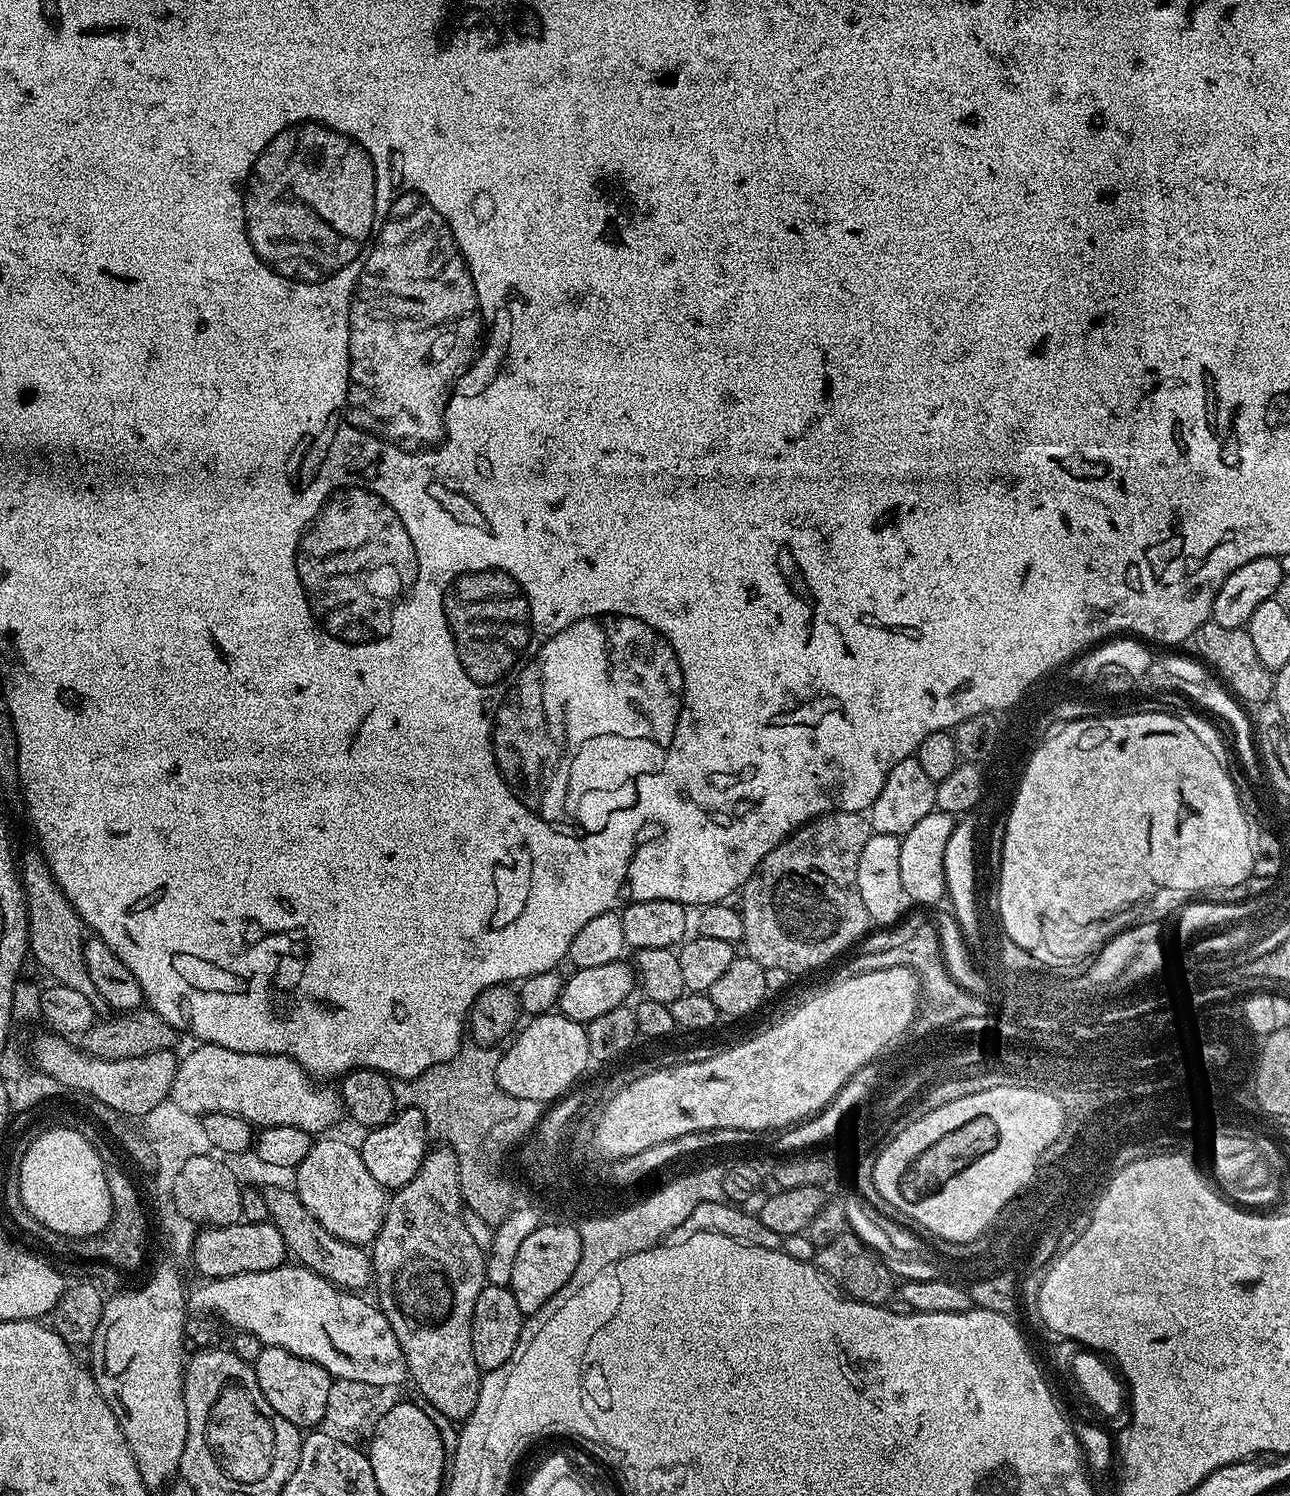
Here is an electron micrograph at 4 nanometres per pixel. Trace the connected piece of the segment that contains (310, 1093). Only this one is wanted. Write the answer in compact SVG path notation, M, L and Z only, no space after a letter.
M203 1042L195 1045L197 1048L193 1052L188 1052L177 1063L176 1077L172 1083L172 1095L171 1101L176 1103L182 1108L182 1110L189 1111L190 1114L199 1116L201 1118L214 1114L215 1112L221 1112L222 1114L234 1114L235 1116L242 1117L243 1120L248 1121L253 1126L259 1126L260 1128L269 1128L270 1126L298 1126L302 1130L313 1134L324 1134L327 1128L332 1128L340 1120L340 1112L342 1116L342 1101L339 1091L335 1087L323 1088L323 1083L317 1082L313 1077L309 1076L304 1071L304 1067L298 1062L294 1062L288 1056L267 1056L266 1054L242 1054L238 1050L226 1050L226 1046L214 1046L213 1044L205 1044Z

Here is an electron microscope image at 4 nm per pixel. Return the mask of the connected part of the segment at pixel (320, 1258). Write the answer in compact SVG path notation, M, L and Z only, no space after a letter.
M318 1218L312 1220L280 1220L275 1224L276 1229L282 1234L286 1242L289 1253L303 1267L316 1272L320 1276L325 1276L333 1284L345 1290L364 1290L373 1283L372 1257L361 1245L351 1244L345 1240L338 1239Z

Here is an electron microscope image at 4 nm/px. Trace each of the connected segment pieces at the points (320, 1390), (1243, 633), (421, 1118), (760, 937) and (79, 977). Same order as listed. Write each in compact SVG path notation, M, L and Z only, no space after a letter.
M267 1346L262 1354L258 1354L254 1367L266 1402L270 1402L273 1410L286 1418L287 1423L301 1430L312 1430L323 1425L326 1402L334 1383L334 1377L325 1368L298 1354L290 1354L290 1350Z
M1211 622L1203 624L1198 626L1198 630L1194 630L1194 634L1190 634L1186 648L1189 648L1187 651L1193 657L1203 661L1223 681L1236 700L1249 705L1261 704L1264 700L1273 699L1273 669L1262 666L1262 661L1254 650L1254 642L1250 642L1247 627L1231 628Z
M400 1108L391 1120L377 1128L367 1129L363 1135L364 1141L358 1144L360 1157L366 1162L366 1170L370 1170L370 1178L385 1190L406 1186L406 1182L418 1174L424 1155L430 1150L428 1120L417 1108Z
M827 812L800 825L758 862L754 874L750 874L738 893L744 931L742 948L750 959L763 968L774 967L790 974L812 972L842 955L851 944L859 945L863 941L873 923L870 914L866 914L862 894L858 894L858 858L862 855L862 846L866 846L866 838L872 833L872 823L865 813Z
M32 846L29 852L21 851L18 856L20 876L28 889L28 913L30 914L30 949L31 959L37 960L53 977L55 983L70 986L90 998L90 1006L98 1014L109 1011L107 1002L95 992L94 982L90 982L90 970L86 970L84 941L86 928L74 906L58 886L50 866L39 847Z

